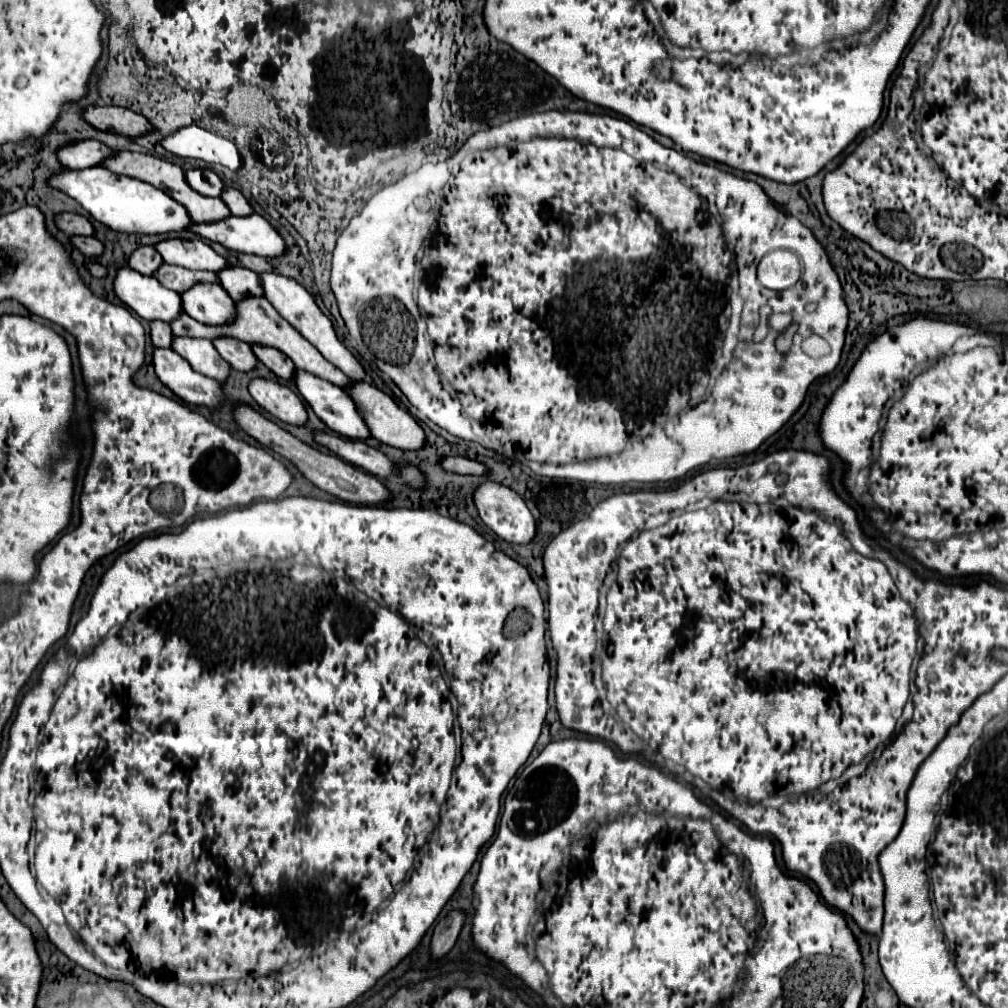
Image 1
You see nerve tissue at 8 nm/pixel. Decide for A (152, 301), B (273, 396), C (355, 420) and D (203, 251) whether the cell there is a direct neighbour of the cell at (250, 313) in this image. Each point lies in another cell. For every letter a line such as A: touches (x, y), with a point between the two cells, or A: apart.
A: touches (177, 317)
B: apart
C: touches (322, 379)
D: apart

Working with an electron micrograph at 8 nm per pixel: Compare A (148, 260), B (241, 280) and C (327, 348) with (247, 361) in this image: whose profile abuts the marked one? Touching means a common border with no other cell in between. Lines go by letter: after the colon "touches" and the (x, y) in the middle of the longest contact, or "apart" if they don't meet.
A: apart
B: apart
C: apart

